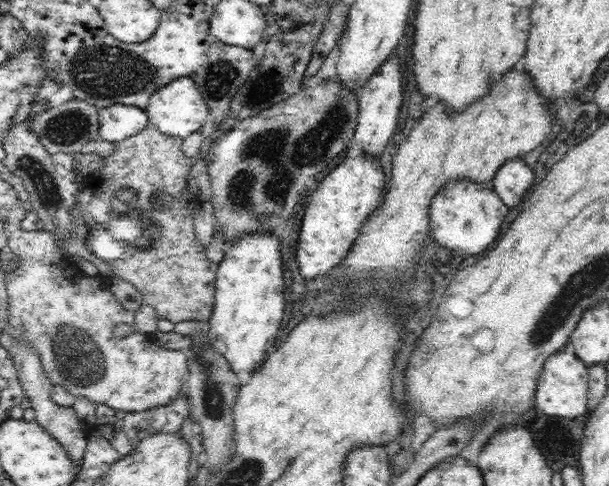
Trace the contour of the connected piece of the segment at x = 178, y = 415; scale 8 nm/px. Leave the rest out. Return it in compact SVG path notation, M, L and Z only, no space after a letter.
M181 393L175 401L167 405L157 405L136 413L135 411L120 411L120 409L105 409L102 404L96 407L96 423L93 427L101 431L100 435L111 442L119 457L126 457L135 451L136 445L155 432L178 432L181 424L191 414L187 404L188 397Z

